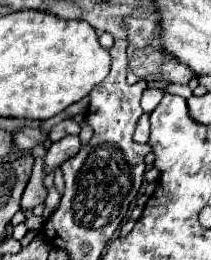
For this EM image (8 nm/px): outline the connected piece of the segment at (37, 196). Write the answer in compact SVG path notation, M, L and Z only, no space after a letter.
M36 159L34 161L34 167L32 167L32 175L30 175L30 181L24 189L24 195L22 195L22 201L20 201L20 209L22 211L30 211L34 209L38 203L44 203L46 199L46 187L42 183L42 167L44 167L44 161L42 159Z

